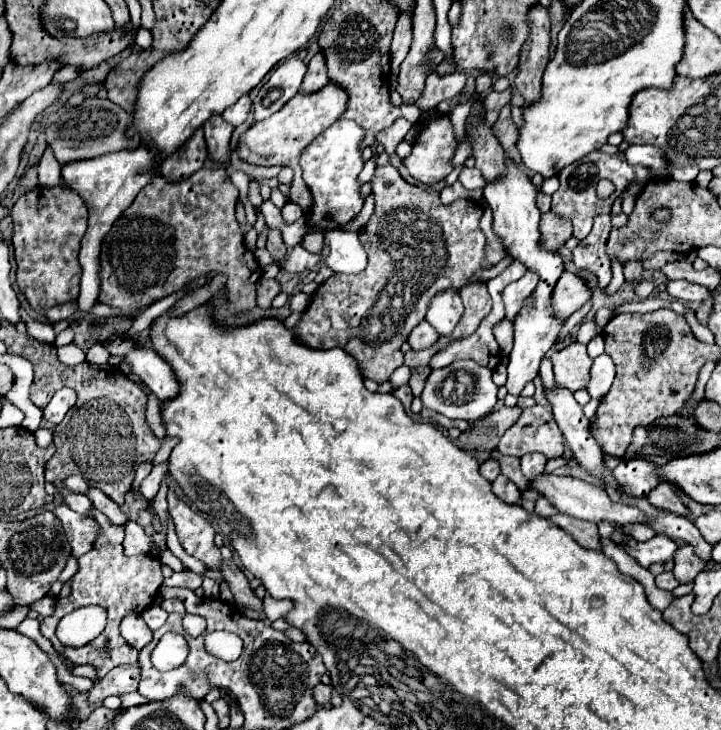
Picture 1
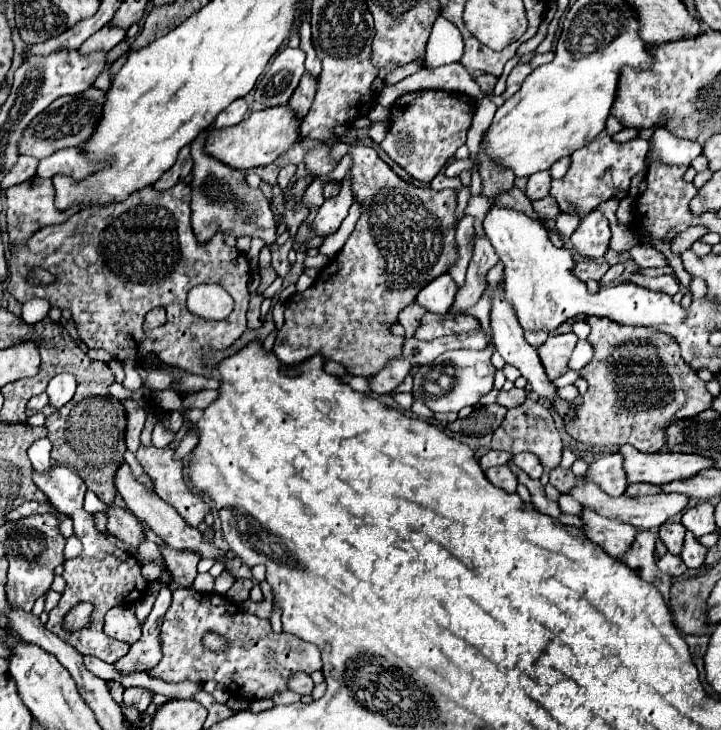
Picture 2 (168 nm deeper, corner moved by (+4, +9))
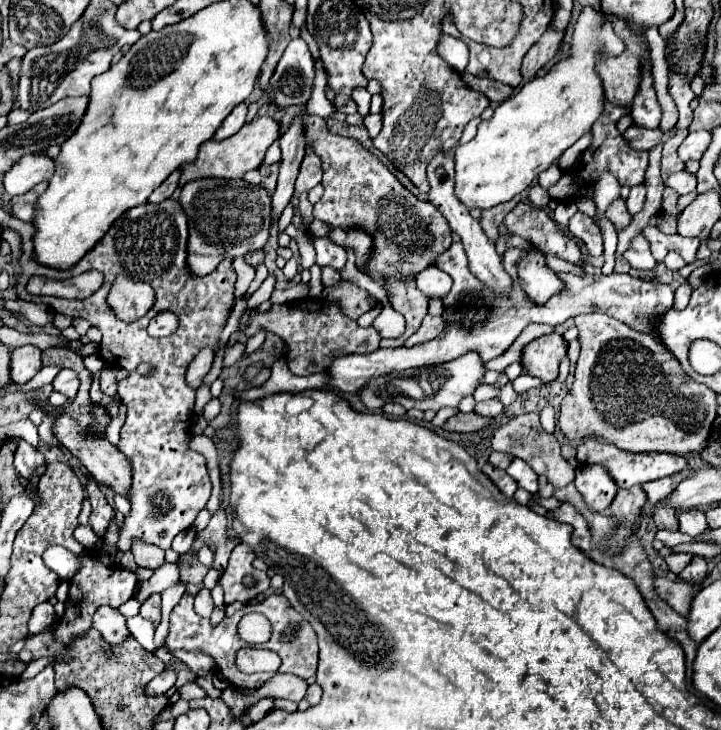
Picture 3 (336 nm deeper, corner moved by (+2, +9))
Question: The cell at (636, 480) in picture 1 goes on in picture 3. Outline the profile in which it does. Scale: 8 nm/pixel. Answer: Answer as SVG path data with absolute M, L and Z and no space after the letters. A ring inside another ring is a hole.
M579 466L575 476L575 486L585 498L585 502L591 506L591 510L597 512L609 508L619 490L611 474L607 474L603 466Z

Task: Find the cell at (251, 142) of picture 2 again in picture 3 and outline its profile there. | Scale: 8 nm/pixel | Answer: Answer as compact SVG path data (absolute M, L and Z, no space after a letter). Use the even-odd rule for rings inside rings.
M257 116L253 122L247 122L237 134L227 140L207 140L199 148L199 158L187 166L181 166L179 186L197 180L197 178L243 178L245 172L261 166L267 148L279 138L279 124L271 116Z

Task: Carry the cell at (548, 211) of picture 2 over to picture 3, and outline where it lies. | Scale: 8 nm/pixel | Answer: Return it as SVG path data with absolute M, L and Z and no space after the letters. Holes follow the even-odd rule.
M531 186L529 200L531 200L531 202L533 202L533 206L537 206L537 208L547 208L547 206L549 206L549 202L551 202L551 198L549 198L547 190L543 190L543 188L539 188L539 186Z

